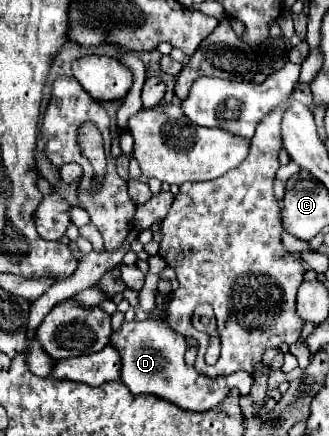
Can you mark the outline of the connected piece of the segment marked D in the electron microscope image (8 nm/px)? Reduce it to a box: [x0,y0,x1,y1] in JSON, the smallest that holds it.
[110,320,254,412]

